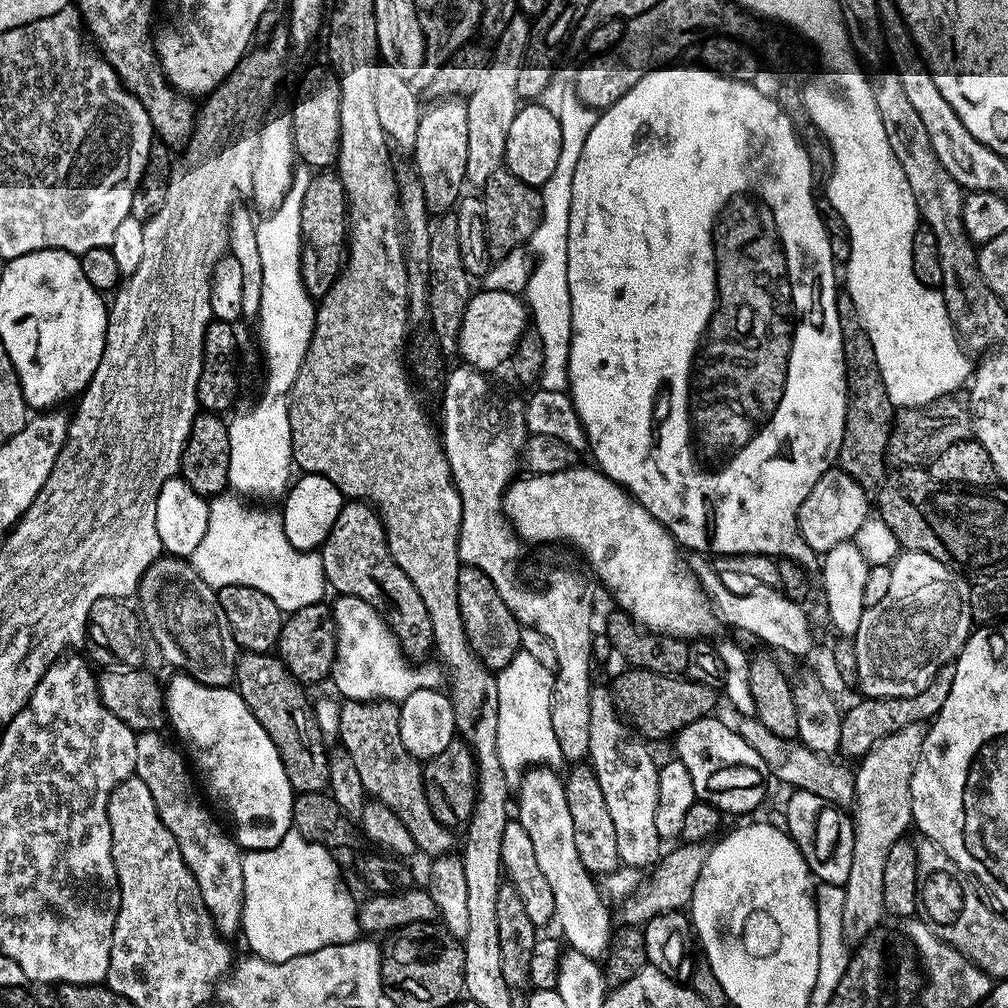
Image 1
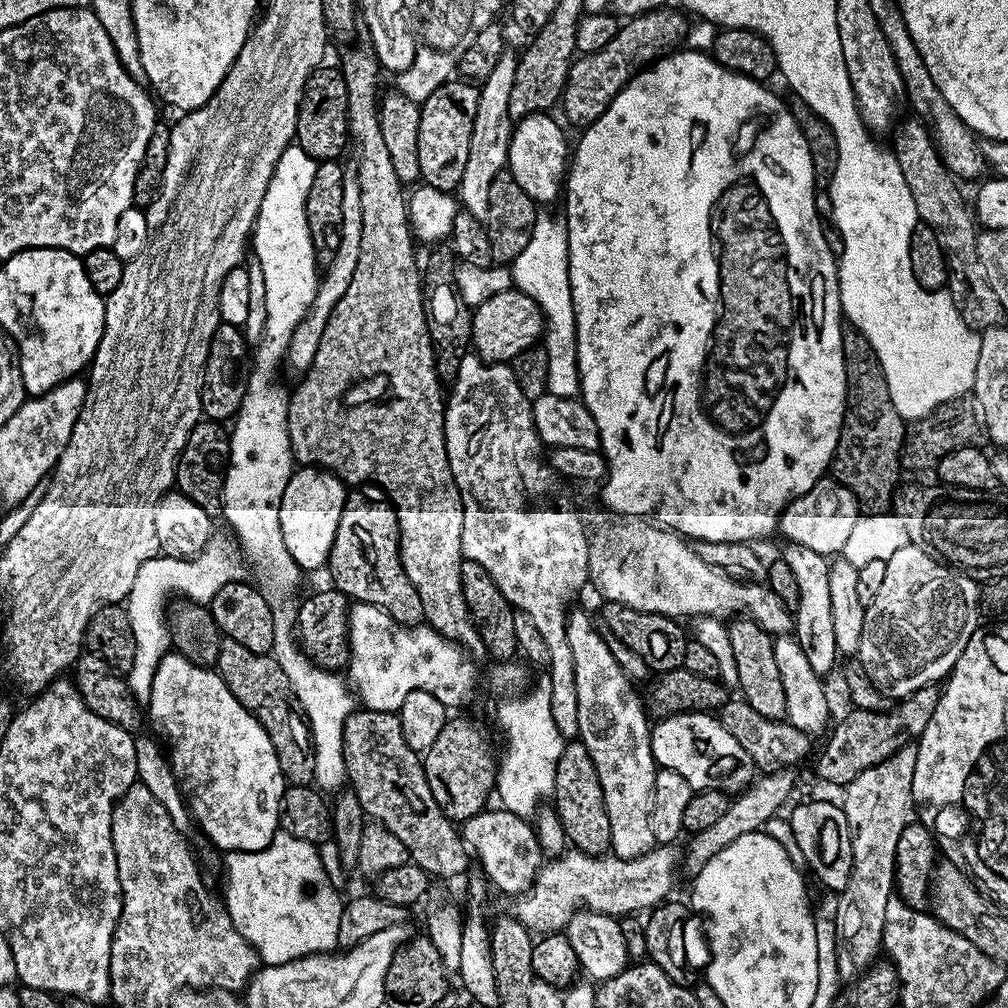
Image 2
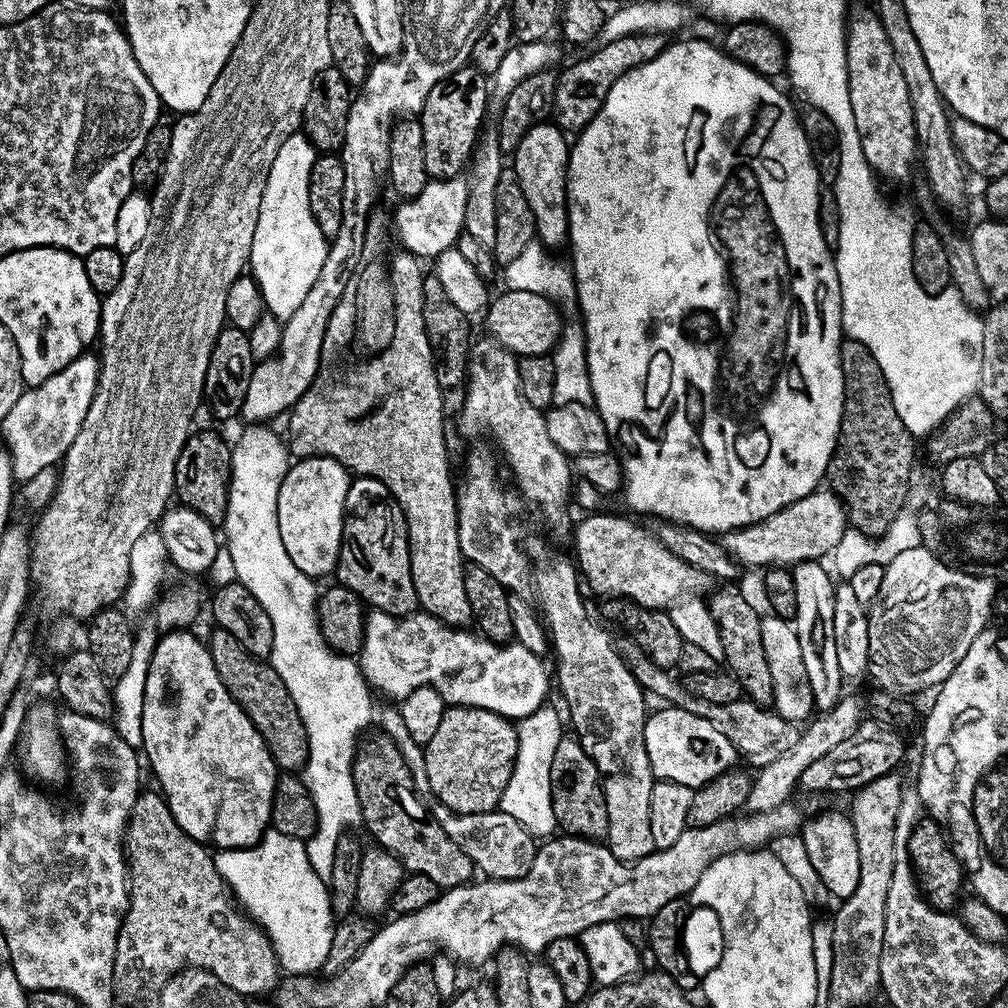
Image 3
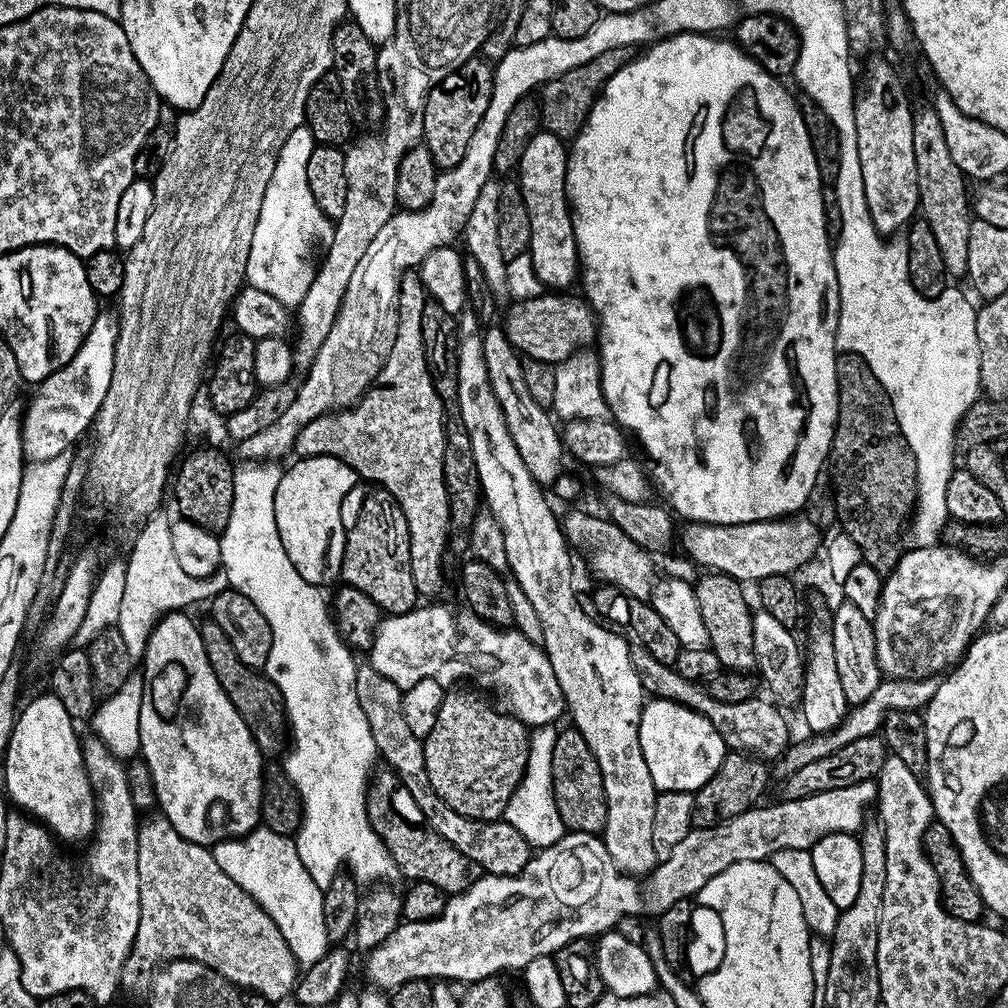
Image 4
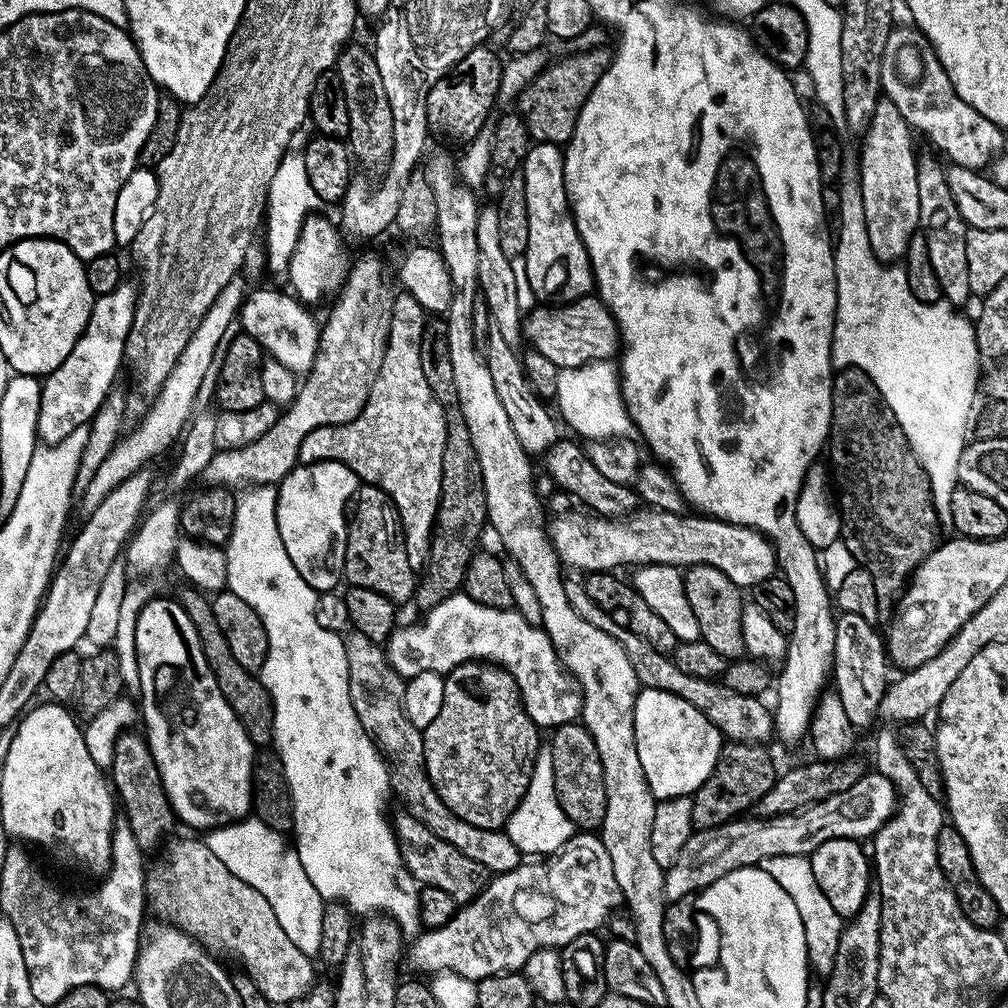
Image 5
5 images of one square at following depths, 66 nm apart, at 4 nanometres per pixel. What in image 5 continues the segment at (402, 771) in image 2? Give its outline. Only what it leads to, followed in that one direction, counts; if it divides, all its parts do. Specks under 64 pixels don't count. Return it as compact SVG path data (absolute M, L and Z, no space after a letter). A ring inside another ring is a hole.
M406 810L399 811L396 814L394 812L392 816L393 832L396 835L397 842L399 842L399 853L402 854L403 864L410 870L411 876L423 887L432 885L437 886L440 890L446 890L447 893L455 897L457 905L463 906L472 901L491 880L492 874L488 871L488 868L484 867L480 862L475 862L474 859L467 858L460 850L451 846L450 843L438 838L433 831L430 831L428 827L422 826Z

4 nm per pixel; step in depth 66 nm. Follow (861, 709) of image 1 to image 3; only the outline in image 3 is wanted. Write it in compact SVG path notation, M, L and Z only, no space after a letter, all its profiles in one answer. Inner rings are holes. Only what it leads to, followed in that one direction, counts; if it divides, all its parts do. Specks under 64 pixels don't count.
M866 718L860 722L855 728L854 733L850 734L848 738L830 750L825 757L818 758L813 765L806 768L805 773L802 774L799 785L806 788L810 792L856 792L860 788L876 781L880 777L884 777L893 773L896 766L904 756L904 742L901 738L903 736L899 731L888 728L882 723L878 723L875 718Z

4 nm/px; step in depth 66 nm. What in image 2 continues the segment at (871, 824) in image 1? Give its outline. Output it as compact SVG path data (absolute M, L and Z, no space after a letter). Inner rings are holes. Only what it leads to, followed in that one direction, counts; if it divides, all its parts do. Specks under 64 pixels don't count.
M907 742L885 761L863 770L843 789L842 807L853 844L853 868L846 887L838 892L836 920L837 970L841 981L851 982L877 963L886 937L886 902L896 886L898 837L914 816L912 787L916 744Z

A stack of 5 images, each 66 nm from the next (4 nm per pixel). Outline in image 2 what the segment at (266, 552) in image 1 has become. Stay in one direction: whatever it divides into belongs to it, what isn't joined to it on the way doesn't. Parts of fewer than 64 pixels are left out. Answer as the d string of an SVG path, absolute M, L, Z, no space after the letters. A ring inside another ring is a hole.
M212 535L208 539L208 545L190 560L157 554L138 566L138 575L134 578L134 586L126 601L130 626L136 639L136 653L132 665L126 669L126 681L128 691L137 701L147 701L150 686L154 682L154 670L160 657L166 652L164 643L167 645L170 640L166 624L160 621L160 607L167 602L168 595L177 592L180 596L189 596L189 601L208 606L211 605L214 594L218 594L224 584L245 579L246 557L239 543L231 535L228 536Z

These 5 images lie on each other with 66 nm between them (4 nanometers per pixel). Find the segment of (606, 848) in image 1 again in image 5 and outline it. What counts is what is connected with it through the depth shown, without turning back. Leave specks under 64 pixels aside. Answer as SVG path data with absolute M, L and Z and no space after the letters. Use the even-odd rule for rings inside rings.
M580 722L558 726L551 736L554 790L566 818L570 818L577 829L599 829L606 818L606 790L602 762L598 758L598 746L594 746L594 738Z

